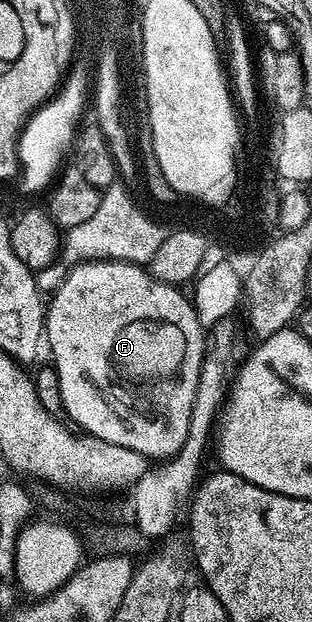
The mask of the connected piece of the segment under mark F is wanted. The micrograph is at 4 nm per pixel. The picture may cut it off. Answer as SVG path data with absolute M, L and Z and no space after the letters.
M102 259L77 263L50 294L44 332L60 385L60 405L85 435L130 448L149 460L172 459L182 448L206 349L205 327L184 292L158 280L143 265Z

